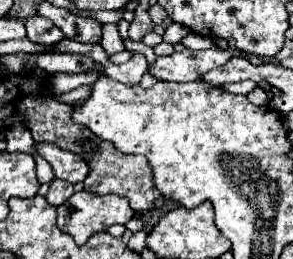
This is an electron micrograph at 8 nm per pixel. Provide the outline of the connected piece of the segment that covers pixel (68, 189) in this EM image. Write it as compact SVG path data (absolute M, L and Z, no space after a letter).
M53 179L53 181L51 181L51 185L49 185L47 201L49 201L51 205L61 205L61 203L65 203L71 195L73 195L73 185L71 185L69 181Z

